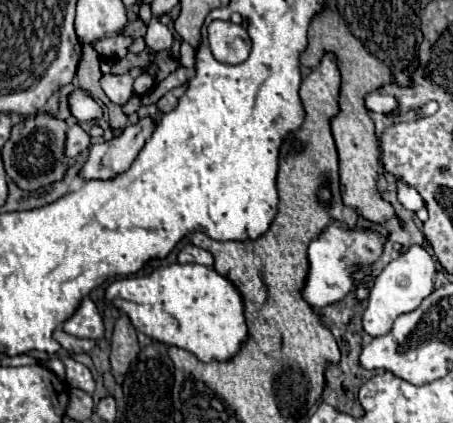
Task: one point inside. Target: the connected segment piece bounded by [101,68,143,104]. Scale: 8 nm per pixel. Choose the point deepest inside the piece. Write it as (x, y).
(118, 88)

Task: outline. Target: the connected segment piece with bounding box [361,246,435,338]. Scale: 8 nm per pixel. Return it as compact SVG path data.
M411 246L405 254L391 260L383 268L383 272L375 278L375 284L369 292L369 304L361 318L363 330L371 338L387 334L397 316L413 312L423 302L423 298L427 298L433 292L433 278L435 278L435 262L423 246Z

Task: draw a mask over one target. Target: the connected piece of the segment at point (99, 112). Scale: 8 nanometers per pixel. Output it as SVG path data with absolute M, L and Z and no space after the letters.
M75 88L69 98L67 98L67 106L71 116L75 116L79 120L79 124L85 122L95 122L99 118L103 118L103 108L87 94L87 90L83 88Z

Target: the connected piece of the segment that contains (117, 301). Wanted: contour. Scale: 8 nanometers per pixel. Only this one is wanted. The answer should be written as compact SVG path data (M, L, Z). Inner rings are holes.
M169 264L147 276L127 276L111 282L105 298L123 310L135 330L167 346L191 350L201 362L229 360L247 340L243 298L233 282L201 264Z

